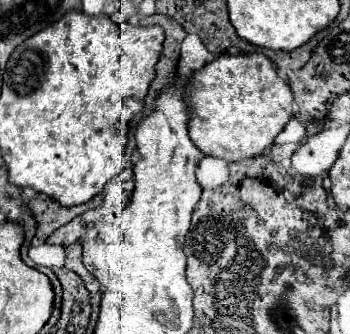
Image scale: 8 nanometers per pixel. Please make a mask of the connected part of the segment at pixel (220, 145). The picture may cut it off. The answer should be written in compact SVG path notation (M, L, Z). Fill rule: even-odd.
M228 54L216 58L192 74L186 102L192 108L192 142L202 154L226 162L260 156L294 116L292 90L264 54Z

